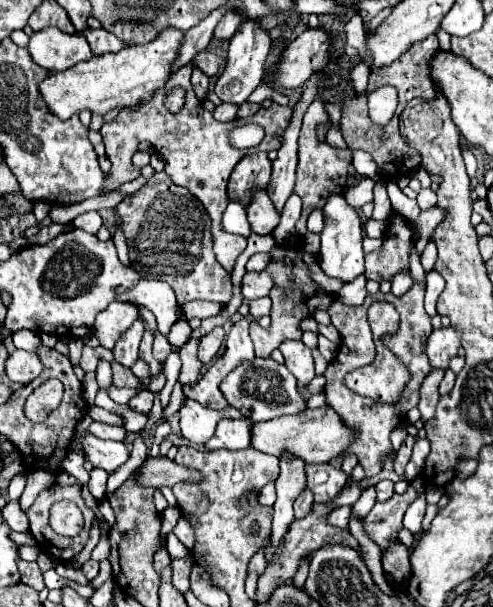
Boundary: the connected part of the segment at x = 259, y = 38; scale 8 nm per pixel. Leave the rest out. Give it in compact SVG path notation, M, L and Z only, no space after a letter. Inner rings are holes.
M246 19L240 23L238 31L234 33L234 37L230 39L230 51L228 51L228 63L222 71L222 75L216 81L216 95L222 101L230 101L230 103L244 103L248 99L248 95L262 83L262 75L264 75L264 63L266 57L270 53L272 47L272 39L270 39L270 31L260 27L258 19Z

